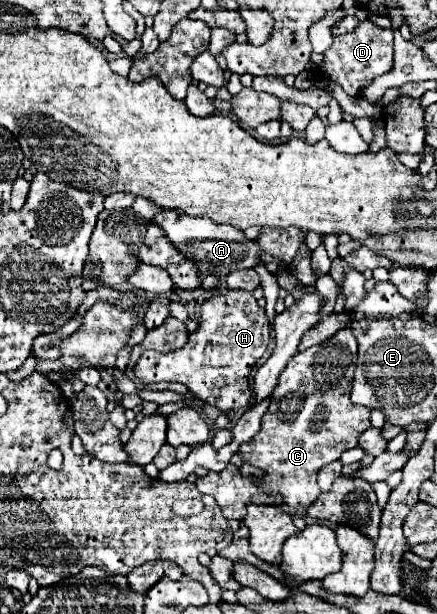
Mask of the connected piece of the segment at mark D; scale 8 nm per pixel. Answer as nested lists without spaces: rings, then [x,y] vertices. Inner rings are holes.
[[[371,19],[361,21],[355,31],[337,37],[331,45],[331,49],[325,53],[327,63],[323,69],[317,69],[317,73],[327,75],[331,81],[339,83],[347,95],[355,97],[359,91],[371,81],[387,71],[391,71],[391,51],[393,51],[393,31],[377,27]]]

